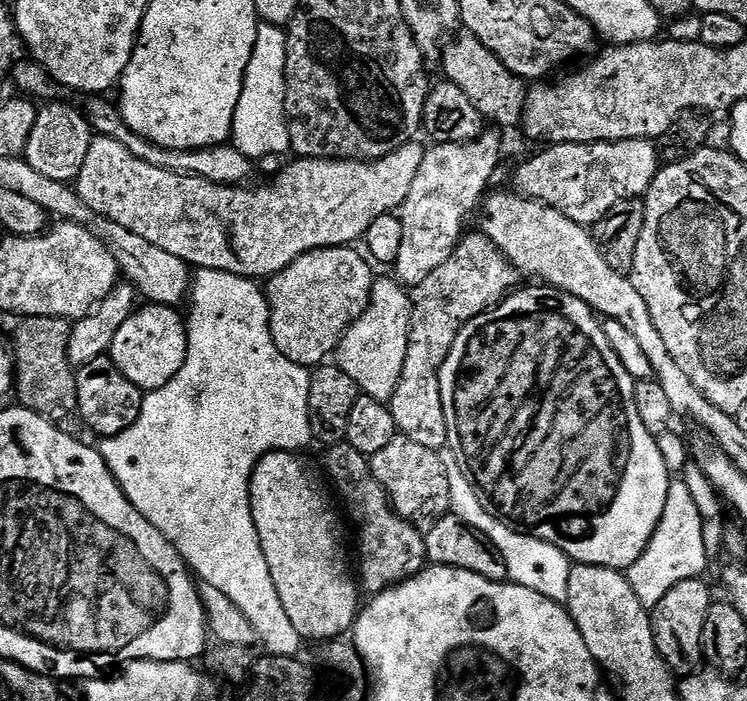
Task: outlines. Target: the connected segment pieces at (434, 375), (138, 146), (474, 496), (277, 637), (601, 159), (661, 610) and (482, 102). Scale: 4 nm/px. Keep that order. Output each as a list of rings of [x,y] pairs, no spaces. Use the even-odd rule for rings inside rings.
[[[483,232],[465,235],[460,245],[421,284],[411,289],[412,317],[410,334],[406,346],[406,362],[398,386],[390,401],[392,417],[399,435],[426,446],[444,450],[450,436],[450,416],[446,411],[446,400],[436,396],[440,384],[440,371],[454,346],[454,338],[478,314],[495,308],[509,292],[521,283],[521,273],[486,238]]]
[[[92,94],[87,97],[88,100],[82,107],[82,114],[88,119],[89,126],[97,136],[114,138],[114,142],[122,142],[134,158],[142,158],[142,162],[150,162],[150,166],[158,166],[162,170],[177,172],[183,176],[197,176],[203,180],[209,180],[215,184],[230,184],[233,186],[244,186],[249,183],[252,176],[253,161],[249,160],[246,154],[242,154],[238,149],[228,144],[219,144],[217,148],[199,148],[183,152],[182,150],[166,150],[150,143],[146,138],[134,134],[130,126],[122,118],[119,107],[115,103],[108,101],[109,97],[104,94]]]
[[[449,467],[448,477],[450,478],[450,498],[452,499],[451,511],[461,516],[468,525],[476,529],[481,536],[484,536],[502,554],[506,562],[508,580],[518,586],[526,586],[526,590],[534,590],[542,594],[542,598],[550,598],[554,602],[564,604],[568,599],[570,588],[570,570],[573,561],[558,546],[554,546],[545,540],[539,540],[533,536],[527,536],[516,532],[513,528],[503,524],[498,517],[491,516],[482,506],[480,493],[476,491],[469,473],[463,467]]]
[[[201,268],[193,275],[190,289],[192,309],[186,312],[188,353],[182,370],[178,370],[178,374],[174,374],[174,378],[166,382],[166,386],[147,393],[142,402],[142,410],[138,414],[138,422],[134,422],[130,430],[122,430],[122,434],[103,437],[99,441],[98,451],[116,481],[120,483],[120,489],[126,494],[128,501],[138,510],[138,514],[149,520],[175,546],[176,555],[201,581],[222,590],[223,594],[226,594],[226,597],[230,598],[230,601],[234,602],[242,614],[250,620],[250,625],[254,626],[259,636],[259,643],[262,646],[264,644],[263,651],[269,656],[296,656],[299,648],[302,647],[302,641],[298,630],[294,630],[294,625],[290,623],[290,617],[282,606],[282,598],[278,598],[278,590],[274,590],[274,578],[270,578],[270,566],[266,566],[266,554],[262,554],[258,530],[254,526],[254,518],[250,510],[250,478],[252,471],[256,469],[256,463],[268,452],[299,453],[304,450],[300,448],[306,447],[310,442],[313,443],[308,409],[312,377],[309,369],[290,362],[290,358],[283,356],[278,346],[274,346],[274,338],[270,334],[268,298],[265,289],[261,285],[259,288],[256,284],[259,283],[255,279],[238,274],[226,274],[222,270],[213,268]]]
[[[650,140],[553,144],[540,151],[515,169],[515,191],[585,226],[595,226],[618,202],[643,197],[658,171],[658,148]]]
[[[700,578],[678,582],[678,586],[668,591],[666,598],[662,598],[662,602],[658,602],[658,606],[650,612],[654,646],[658,646],[658,654],[662,654],[665,662],[672,662],[668,668],[680,678],[691,676],[702,668],[706,614],[714,602],[714,596],[704,582]]]
[[[457,35],[452,38],[457,40],[449,39],[443,45],[442,57],[444,56],[444,72],[448,75],[445,76],[447,83],[458,86],[458,90],[462,90],[462,94],[466,94],[470,102],[474,102],[474,110],[478,110],[485,121],[492,123],[493,120],[494,123],[501,124],[496,125],[501,129],[512,128],[515,124],[517,127],[524,114],[525,81],[506,70],[500,59],[486,50],[486,46],[482,46],[476,36],[463,35]]]

